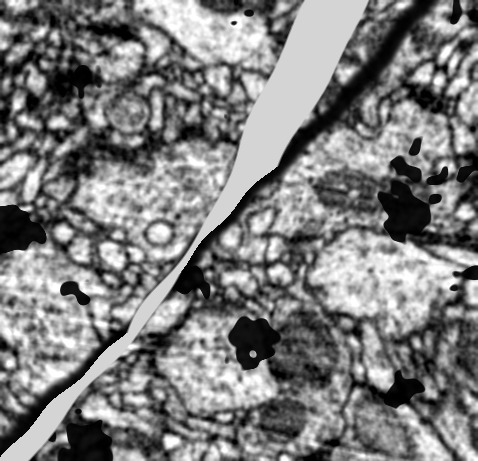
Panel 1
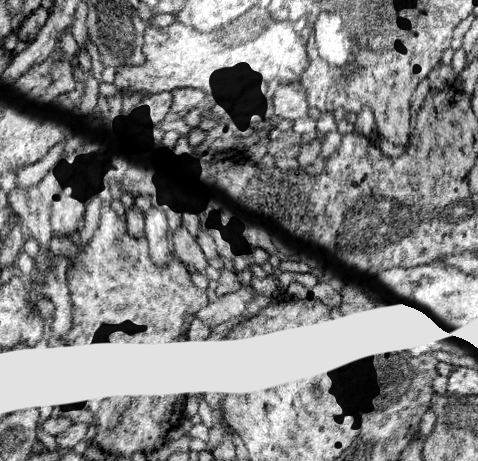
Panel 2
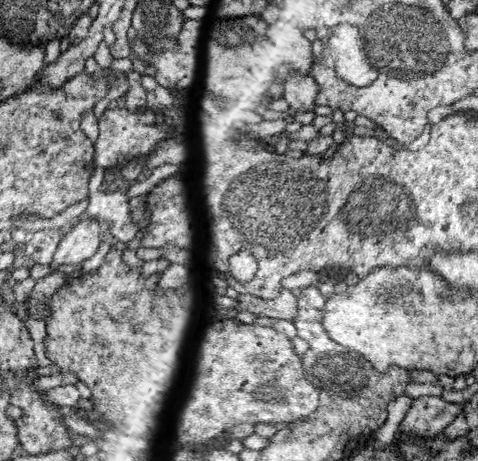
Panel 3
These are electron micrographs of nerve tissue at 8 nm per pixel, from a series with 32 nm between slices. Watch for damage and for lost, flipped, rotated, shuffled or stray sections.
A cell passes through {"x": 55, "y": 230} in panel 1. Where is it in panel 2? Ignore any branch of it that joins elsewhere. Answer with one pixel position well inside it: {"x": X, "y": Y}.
{"x": 135, "y": 222}

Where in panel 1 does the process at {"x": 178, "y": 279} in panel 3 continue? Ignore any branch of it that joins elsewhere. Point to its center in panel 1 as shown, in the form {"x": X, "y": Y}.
{"x": 79, "y": 250}

